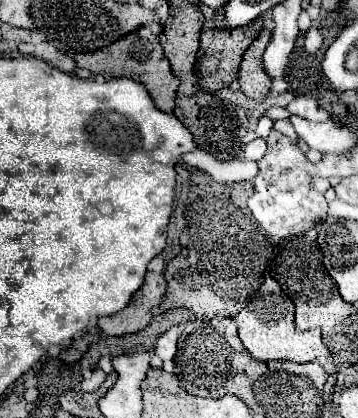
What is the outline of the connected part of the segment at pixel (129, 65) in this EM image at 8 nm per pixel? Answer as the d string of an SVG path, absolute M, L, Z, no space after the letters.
M149 24L143 28L137 28L135 32L129 32L129 44L127 44L127 40L123 40L123 42L117 40L111 46L105 46L101 50L75 54L75 62L79 68L87 68L93 74L105 76L105 80L135 78L135 82L139 82L147 88L155 106L175 106L175 90L179 86L179 80L173 76L169 60L163 56L159 38L157 38L157 34L151 32Z

